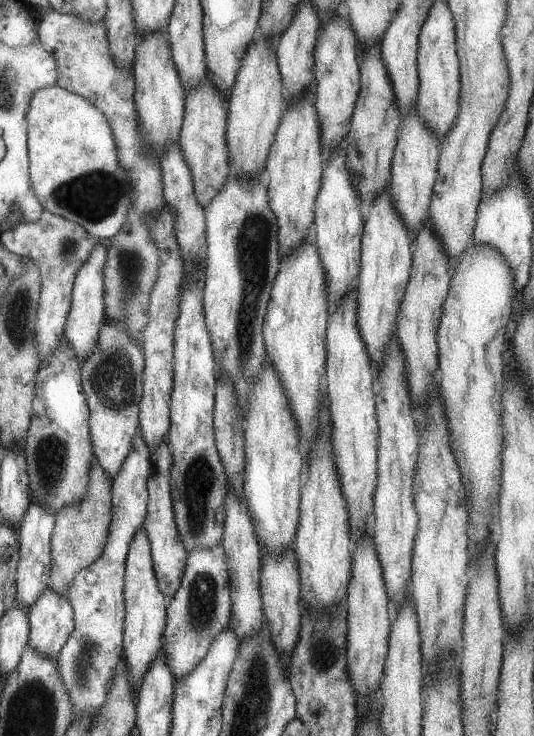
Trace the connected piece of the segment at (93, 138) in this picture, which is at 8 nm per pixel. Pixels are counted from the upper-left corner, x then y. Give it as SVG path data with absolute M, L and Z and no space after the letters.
M52 85L31 96L26 118L29 179L41 208L79 224L99 239L119 233L132 208L132 181L119 165L103 112L85 98Z

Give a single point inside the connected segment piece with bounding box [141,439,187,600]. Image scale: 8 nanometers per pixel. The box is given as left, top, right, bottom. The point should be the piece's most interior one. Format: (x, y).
(168, 556)

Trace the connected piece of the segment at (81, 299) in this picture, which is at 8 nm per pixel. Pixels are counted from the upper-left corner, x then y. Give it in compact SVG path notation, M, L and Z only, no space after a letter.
M96 245L74 277L70 310L62 334L79 362L83 361L84 357L94 348L99 322L105 316L103 289L105 262L106 249L102 245Z

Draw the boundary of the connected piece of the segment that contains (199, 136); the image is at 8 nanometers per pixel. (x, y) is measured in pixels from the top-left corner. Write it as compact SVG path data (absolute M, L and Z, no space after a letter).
M207 77L199 82L199 86L191 88L184 98L184 110L179 129L179 148L183 152L183 160L187 162L187 168L191 170L191 182L197 204L203 207L211 202L211 198L224 180L227 180L229 172L229 160L227 160L227 140L225 140L225 122L228 114L228 100L223 100L215 88L211 88L211 80Z

